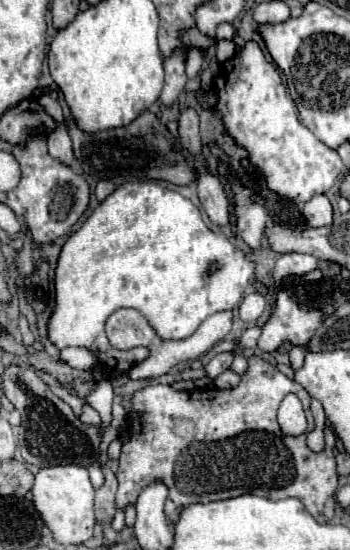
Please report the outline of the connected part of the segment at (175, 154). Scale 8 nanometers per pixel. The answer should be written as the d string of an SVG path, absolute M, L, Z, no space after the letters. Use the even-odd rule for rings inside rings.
M146 110L128 126L100 132L86 132L76 124L76 120L70 120L68 130L72 138L72 150L80 168L98 180L112 180L114 184L164 180L176 186L188 186L198 178L198 172L190 164L188 156L184 160L184 152L180 150L178 142L154 112Z

